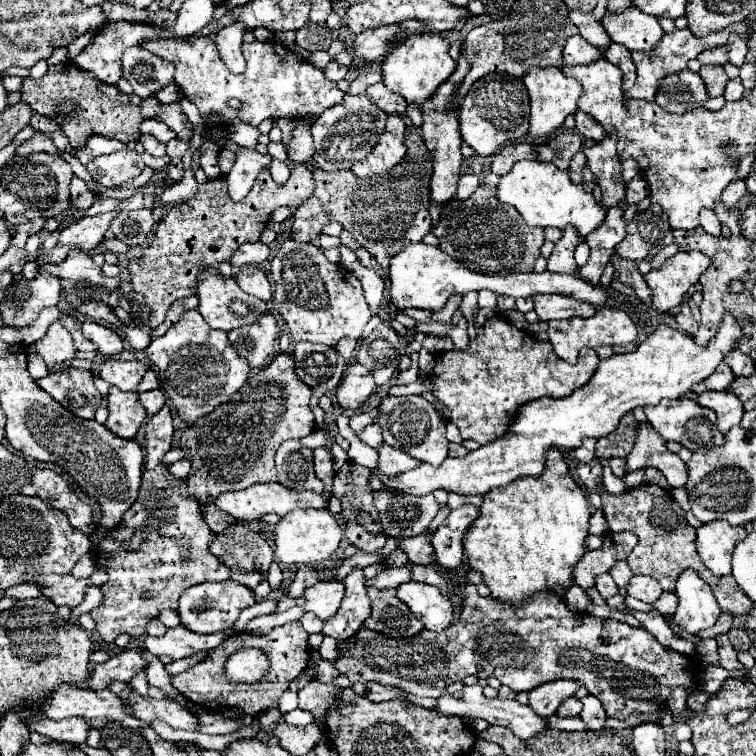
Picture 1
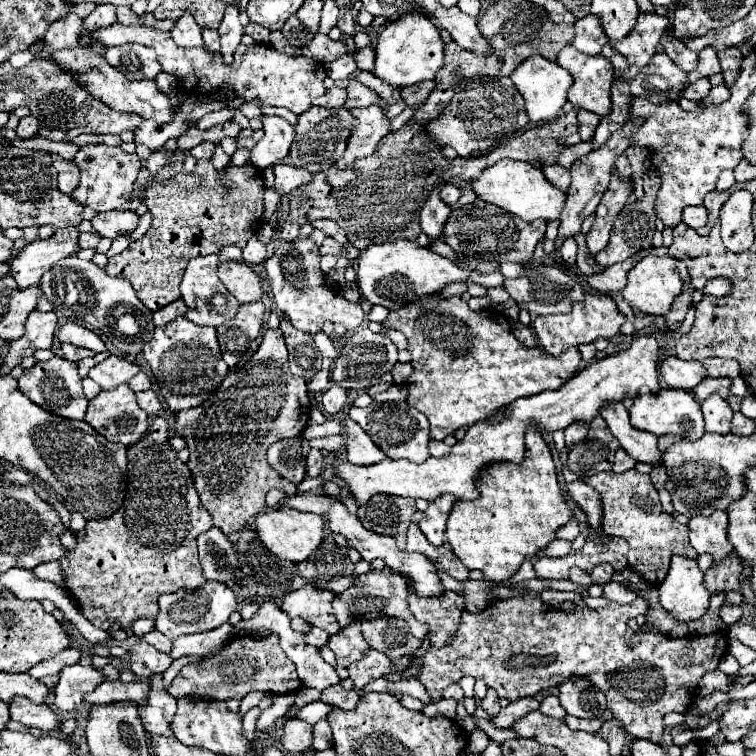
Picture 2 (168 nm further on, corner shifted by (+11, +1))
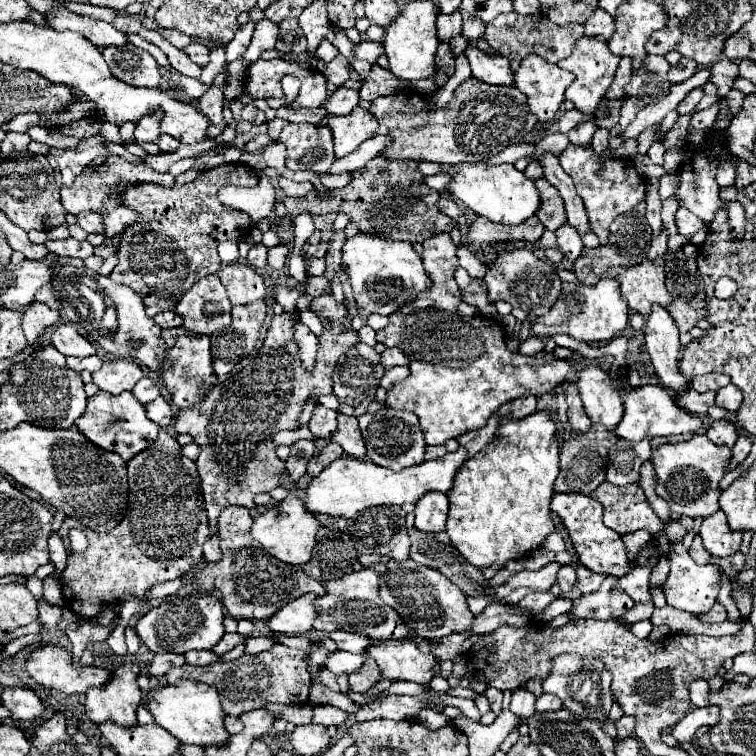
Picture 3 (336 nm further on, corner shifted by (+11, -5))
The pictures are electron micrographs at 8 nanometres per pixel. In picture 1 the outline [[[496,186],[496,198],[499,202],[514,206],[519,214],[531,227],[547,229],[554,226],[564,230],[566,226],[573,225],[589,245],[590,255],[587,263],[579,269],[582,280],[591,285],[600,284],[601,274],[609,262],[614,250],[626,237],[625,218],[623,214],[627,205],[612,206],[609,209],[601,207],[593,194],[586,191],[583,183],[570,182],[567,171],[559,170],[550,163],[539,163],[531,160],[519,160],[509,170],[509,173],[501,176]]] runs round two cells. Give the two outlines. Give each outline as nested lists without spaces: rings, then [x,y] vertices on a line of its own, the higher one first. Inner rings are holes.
[[[519,160],[500,179],[496,186],[496,198],[499,202],[514,206],[524,219],[523,222],[531,227],[547,229],[554,226],[564,230],[566,226],[573,225],[579,235],[585,238],[605,218],[605,207],[601,207],[593,194],[586,191],[583,183],[573,184],[567,171],[559,170],[550,163]]]
[[[627,205],[612,206],[606,209],[606,215],[598,228],[592,230],[584,240],[589,245],[590,255],[587,263],[579,269],[582,280],[591,285],[600,284],[601,274],[609,262],[614,250],[626,237],[625,218],[623,214],[627,210]]]

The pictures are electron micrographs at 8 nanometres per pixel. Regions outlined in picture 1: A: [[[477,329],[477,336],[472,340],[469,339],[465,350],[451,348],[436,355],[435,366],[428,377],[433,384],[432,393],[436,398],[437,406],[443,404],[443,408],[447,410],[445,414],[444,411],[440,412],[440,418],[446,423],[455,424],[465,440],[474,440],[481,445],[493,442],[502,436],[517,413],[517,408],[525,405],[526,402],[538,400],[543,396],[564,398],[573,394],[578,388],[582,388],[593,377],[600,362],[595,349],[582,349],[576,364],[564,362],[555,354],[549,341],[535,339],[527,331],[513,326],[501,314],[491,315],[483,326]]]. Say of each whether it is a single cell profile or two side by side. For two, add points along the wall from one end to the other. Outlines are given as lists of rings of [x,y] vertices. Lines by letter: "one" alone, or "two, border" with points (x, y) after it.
A: one

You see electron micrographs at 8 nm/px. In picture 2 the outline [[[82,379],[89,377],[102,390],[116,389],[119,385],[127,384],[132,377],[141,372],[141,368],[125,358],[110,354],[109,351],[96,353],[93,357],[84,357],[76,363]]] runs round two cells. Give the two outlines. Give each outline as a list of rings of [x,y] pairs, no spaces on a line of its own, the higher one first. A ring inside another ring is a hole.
[[[104,351],[103,353],[96,353],[93,357],[84,357],[84,359],[78,361],[76,365],[81,378],[85,379],[86,377],[88,377],[88,372],[90,372],[90,369],[94,365],[101,363],[101,361],[106,360],[106,358],[108,358],[109,356],[110,352]]]
[[[110,354],[106,360],[90,369],[88,377],[100,385],[102,390],[111,390],[127,384],[139,372],[141,372],[139,365],[129,361],[125,356]]]

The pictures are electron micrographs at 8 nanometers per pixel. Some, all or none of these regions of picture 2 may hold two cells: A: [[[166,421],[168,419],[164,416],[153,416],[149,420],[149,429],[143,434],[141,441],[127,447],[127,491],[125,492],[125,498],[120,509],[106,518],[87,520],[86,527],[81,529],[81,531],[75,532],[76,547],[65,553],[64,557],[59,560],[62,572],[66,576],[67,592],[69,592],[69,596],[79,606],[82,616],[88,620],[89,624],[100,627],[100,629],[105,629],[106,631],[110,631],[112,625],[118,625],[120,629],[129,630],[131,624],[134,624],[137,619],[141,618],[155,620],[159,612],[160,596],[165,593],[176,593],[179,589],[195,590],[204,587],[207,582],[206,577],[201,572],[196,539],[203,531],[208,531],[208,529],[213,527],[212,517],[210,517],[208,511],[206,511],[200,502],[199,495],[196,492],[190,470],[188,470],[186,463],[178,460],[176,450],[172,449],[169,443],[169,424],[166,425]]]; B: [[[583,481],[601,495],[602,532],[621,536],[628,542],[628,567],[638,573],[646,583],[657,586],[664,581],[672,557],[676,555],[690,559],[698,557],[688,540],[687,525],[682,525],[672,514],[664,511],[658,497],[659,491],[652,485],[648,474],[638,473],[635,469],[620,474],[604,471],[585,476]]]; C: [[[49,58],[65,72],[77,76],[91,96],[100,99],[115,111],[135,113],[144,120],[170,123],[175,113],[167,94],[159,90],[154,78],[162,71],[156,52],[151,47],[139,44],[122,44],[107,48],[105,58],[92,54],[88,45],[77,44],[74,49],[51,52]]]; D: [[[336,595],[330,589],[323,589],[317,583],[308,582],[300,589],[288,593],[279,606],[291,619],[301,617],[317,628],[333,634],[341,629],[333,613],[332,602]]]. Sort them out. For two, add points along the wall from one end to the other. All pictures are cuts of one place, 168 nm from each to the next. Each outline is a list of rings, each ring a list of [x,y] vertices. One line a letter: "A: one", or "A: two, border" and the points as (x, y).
A: one
B: one
C: two, border (104, 60), (117, 68), (129, 80), (153, 80)
D: one

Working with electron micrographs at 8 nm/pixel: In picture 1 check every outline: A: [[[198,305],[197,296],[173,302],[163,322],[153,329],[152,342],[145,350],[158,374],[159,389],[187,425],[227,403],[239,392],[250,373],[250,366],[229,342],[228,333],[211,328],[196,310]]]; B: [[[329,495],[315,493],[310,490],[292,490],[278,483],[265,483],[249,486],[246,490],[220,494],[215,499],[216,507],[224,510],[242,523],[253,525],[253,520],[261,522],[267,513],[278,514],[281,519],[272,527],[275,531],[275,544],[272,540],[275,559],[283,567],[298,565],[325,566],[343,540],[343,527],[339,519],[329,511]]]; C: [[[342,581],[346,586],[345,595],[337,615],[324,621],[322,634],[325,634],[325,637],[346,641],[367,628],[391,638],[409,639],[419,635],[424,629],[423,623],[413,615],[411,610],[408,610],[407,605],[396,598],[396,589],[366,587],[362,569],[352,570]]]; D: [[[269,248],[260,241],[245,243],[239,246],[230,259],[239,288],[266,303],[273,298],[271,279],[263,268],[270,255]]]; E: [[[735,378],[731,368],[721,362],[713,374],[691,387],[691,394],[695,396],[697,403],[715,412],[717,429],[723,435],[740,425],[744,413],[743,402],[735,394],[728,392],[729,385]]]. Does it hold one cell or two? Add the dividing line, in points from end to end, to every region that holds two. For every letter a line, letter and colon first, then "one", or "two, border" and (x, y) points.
A: two, border (195, 309), (186, 311), (161, 335), (152, 339)
B: two, border (326, 509), (298, 507), (291, 509), (281, 517)
C: two, border (366, 587), (366, 594), (371, 602), (371, 612), (370, 616), (363, 623), (364, 627)
D: two, border (262, 266), (247, 264), (234, 270)
E: two, border (727, 391), (707, 390), (695, 396)

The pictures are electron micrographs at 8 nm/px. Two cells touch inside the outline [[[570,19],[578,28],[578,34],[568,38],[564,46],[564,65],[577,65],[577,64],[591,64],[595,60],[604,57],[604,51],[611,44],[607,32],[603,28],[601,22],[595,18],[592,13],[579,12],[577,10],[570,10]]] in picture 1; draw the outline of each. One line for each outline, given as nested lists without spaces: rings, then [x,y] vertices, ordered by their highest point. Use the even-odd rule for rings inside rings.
[[[570,10],[570,19],[577,26],[578,33],[583,39],[593,46],[598,46],[603,51],[607,50],[611,40],[608,38],[601,22],[592,13]]]
[[[578,34],[568,38],[564,46],[564,65],[591,64],[604,57],[603,49],[593,46]]]

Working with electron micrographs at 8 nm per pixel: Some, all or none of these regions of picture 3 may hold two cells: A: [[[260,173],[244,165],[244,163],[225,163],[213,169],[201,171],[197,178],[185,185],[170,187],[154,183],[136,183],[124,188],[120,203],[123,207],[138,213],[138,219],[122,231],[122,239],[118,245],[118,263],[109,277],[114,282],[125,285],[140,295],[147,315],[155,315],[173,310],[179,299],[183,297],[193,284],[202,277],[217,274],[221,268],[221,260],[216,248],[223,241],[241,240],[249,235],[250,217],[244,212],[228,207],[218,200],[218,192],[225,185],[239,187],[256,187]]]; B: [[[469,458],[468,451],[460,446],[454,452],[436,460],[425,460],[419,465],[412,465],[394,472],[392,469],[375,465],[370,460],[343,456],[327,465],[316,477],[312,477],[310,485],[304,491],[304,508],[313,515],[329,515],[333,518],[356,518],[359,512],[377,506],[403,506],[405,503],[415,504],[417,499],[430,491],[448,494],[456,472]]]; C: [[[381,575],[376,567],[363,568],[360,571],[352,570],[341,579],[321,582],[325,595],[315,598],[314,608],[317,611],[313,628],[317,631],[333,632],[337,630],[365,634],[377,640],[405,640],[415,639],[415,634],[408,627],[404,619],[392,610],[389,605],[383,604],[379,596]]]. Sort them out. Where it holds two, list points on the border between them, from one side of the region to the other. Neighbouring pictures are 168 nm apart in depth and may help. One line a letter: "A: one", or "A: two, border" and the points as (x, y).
A: one
B: one
C: one

